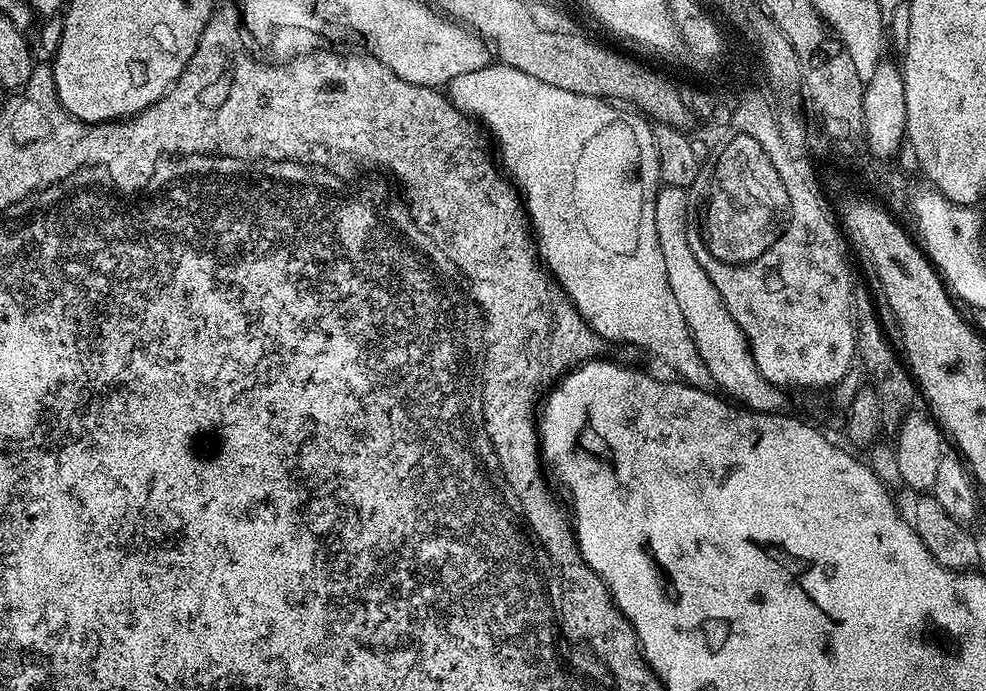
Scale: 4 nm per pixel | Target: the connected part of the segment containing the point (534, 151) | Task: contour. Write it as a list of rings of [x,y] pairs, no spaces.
[[[499,62],[489,63],[487,68],[470,70],[470,74],[462,74],[454,78],[451,84],[447,85],[446,95],[457,111],[473,121],[481,120],[482,123],[488,124],[489,130],[496,135],[496,140],[500,143],[501,161],[499,160],[499,163],[501,165],[504,163],[512,171],[511,179],[522,197],[522,204],[526,209],[526,220],[534,233],[534,244],[538,249],[539,259],[550,273],[551,279],[563,288],[564,295],[576,307],[581,318],[600,335],[601,340],[605,342],[613,340],[616,344],[633,344],[634,347],[657,356],[666,367],[673,368],[677,372],[675,375],[683,383],[693,384],[695,388],[711,389],[712,376],[706,370],[706,362],[702,362],[698,354],[698,346],[694,346],[692,331],[690,326],[686,326],[686,318],[682,318],[682,310],[678,310],[678,298],[674,298],[674,290],[670,290],[670,282],[666,274],[666,258],[662,258],[662,246],[658,246],[658,230],[654,230],[654,202],[662,181],[660,152],[657,151],[656,143],[652,138],[653,127],[649,121],[632,110],[619,112],[616,109],[619,107],[615,103],[605,102],[594,96],[570,94],[570,90],[558,90],[558,86],[546,86],[546,82],[538,82],[538,78],[530,78],[530,74],[522,74],[522,70],[514,70]]]

